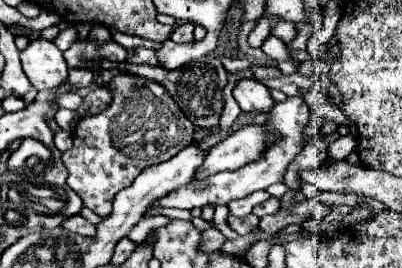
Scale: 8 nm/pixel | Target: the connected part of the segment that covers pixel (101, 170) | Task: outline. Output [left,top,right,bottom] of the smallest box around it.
[62,72,194,218]

